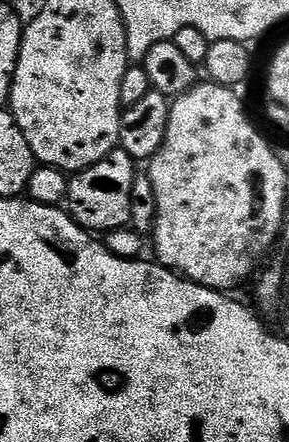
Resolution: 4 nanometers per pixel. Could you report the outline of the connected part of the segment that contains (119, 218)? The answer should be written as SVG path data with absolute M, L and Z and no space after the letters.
M116 149L111 152L107 156L104 157L101 161L97 161L93 166L87 167L84 171L78 172L68 182L67 184L67 198L65 200L66 206L69 208L69 214L72 219L75 220L76 223L81 227L87 228L88 231L92 233L106 233L112 231L113 229L117 229L118 227L128 226L131 222L131 197L133 195L133 177L137 174L137 163L136 160L131 159L129 157L129 153L125 153L122 149Z

